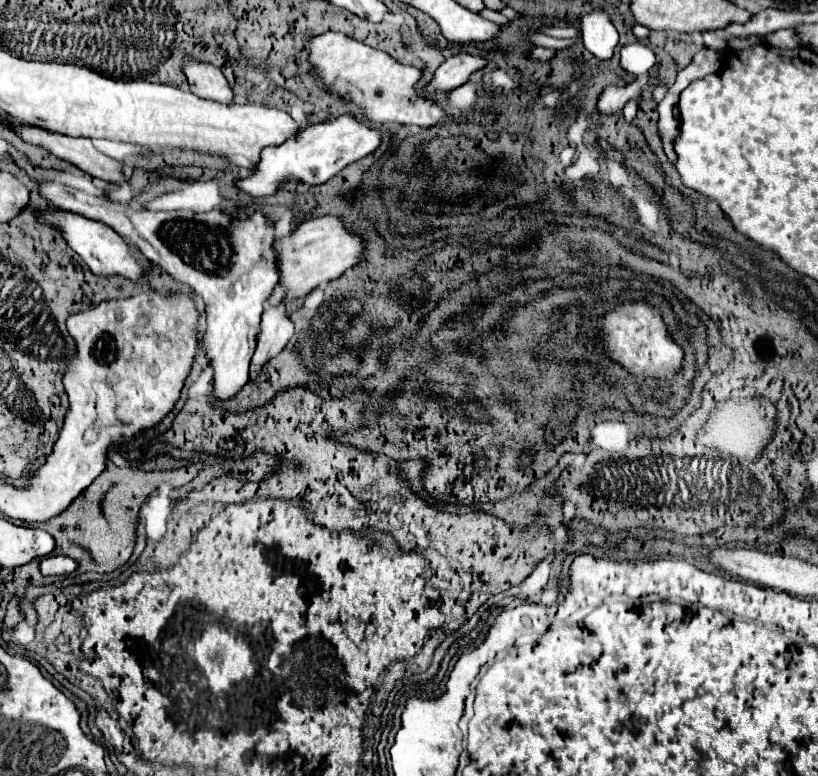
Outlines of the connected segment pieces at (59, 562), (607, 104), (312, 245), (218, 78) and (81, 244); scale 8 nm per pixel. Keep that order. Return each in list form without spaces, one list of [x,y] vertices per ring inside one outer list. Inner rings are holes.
[[[47,556],[41,560],[41,572],[45,576],[51,576],[51,574],[71,574],[77,570],[77,560],[73,558],[67,558],[67,556]]]
[[[631,82],[627,86],[607,86],[599,98],[599,110],[603,114],[613,114],[623,110],[623,106],[631,98],[641,98],[639,82]]]
[[[329,214],[303,222],[291,236],[279,238],[275,242],[275,248],[279,250],[279,258],[281,258],[279,286],[283,290],[283,298],[295,300],[307,296],[311,290],[315,290],[321,284],[329,284],[331,280],[337,280],[345,270],[361,264],[365,240],[349,232],[343,218]]]
[[[183,56],[181,70],[189,80],[191,92],[199,98],[217,100],[217,102],[233,102],[233,92],[223,72],[213,64],[195,60],[193,56]]]
[[[57,208],[37,210],[35,218],[37,218],[39,224],[51,226],[59,234],[63,234],[67,246],[83,258],[83,262],[91,268],[93,274],[97,274],[97,276],[115,276],[115,274],[121,274],[121,276],[125,276],[129,280],[139,280],[143,276],[145,268],[137,264],[135,256],[129,252],[129,248],[123,242],[123,238],[113,228],[109,228],[107,224],[95,222],[95,220],[87,220],[87,218],[79,216],[79,214],[57,210]]]

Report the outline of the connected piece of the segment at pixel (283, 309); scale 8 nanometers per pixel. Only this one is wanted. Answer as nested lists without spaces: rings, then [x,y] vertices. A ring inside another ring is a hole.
[[[287,300],[269,304],[263,312],[261,334],[259,334],[257,350],[251,360],[251,374],[257,376],[261,366],[271,358],[275,358],[287,346],[291,336],[293,336],[293,322],[287,312]]]

